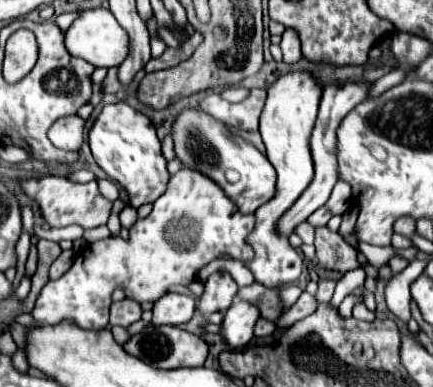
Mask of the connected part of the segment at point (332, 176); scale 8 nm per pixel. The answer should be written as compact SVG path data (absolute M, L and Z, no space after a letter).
M344 83L344 85L328 85L322 93L322 99L320 99L320 109L318 109L318 119L316 119L316 125L314 125L314 131L312 131L312 137L310 137L310 149L312 149L312 159L314 159L314 169L316 169L316 175L312 179L312 183L308 185L308 189L298 197L298 201L286 211L286 215L278 221L278 231L280 233L286 233L290 235L294 231L294 227L298 223L302 223L304 219L308 219L318 207L322 207L330 193L332 193L332 187L336 185L338 181L338 157L336 157L336 129L340 125L340 121L358 105L366 99L368 95L368 87L370 83Z

